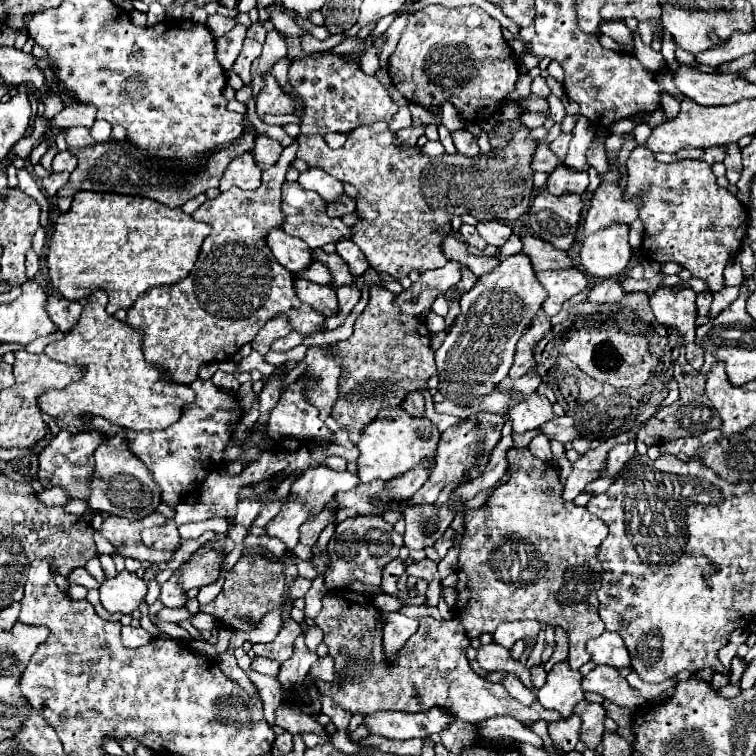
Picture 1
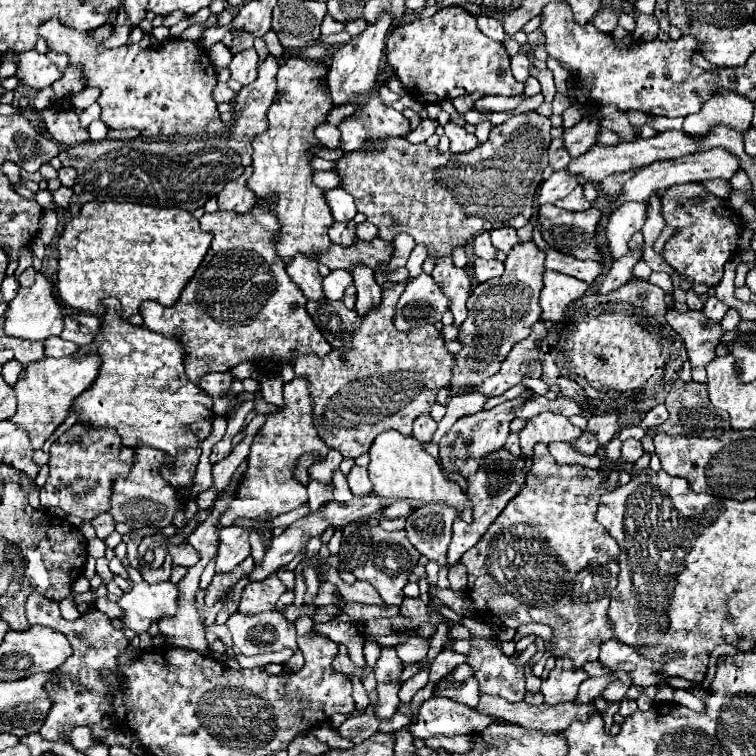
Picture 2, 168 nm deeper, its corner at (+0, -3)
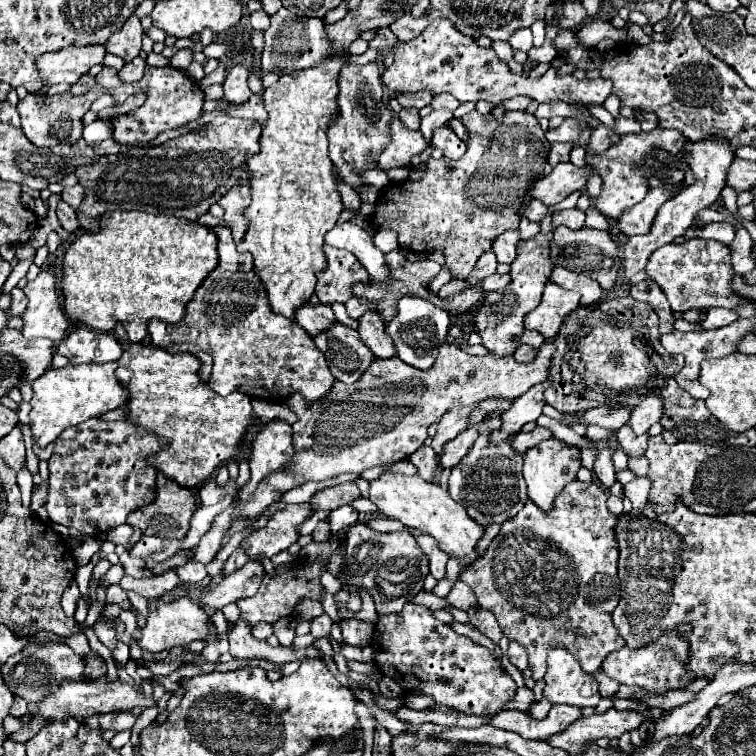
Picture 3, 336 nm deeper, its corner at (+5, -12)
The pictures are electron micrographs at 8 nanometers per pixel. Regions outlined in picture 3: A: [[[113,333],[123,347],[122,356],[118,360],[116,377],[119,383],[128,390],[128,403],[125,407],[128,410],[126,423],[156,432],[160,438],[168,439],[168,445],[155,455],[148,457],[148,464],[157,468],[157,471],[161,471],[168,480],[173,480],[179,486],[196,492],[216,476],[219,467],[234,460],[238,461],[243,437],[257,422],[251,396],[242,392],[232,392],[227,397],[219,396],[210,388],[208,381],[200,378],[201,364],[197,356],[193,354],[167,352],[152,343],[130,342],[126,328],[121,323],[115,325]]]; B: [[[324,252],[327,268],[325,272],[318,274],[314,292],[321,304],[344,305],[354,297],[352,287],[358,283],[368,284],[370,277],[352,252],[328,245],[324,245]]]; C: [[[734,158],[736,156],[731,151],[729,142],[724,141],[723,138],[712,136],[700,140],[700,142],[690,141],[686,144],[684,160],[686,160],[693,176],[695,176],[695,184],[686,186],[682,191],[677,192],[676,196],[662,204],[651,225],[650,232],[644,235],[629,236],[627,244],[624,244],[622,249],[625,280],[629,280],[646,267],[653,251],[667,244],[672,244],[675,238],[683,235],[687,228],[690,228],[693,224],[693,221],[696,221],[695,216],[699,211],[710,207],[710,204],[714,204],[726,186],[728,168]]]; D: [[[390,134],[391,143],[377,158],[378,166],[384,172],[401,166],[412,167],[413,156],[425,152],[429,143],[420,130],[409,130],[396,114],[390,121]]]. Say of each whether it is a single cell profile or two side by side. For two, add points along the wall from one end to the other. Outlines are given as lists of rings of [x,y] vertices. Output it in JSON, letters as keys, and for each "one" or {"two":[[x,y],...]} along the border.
{"A":"one","B":"one","C":"one","D":"one"}

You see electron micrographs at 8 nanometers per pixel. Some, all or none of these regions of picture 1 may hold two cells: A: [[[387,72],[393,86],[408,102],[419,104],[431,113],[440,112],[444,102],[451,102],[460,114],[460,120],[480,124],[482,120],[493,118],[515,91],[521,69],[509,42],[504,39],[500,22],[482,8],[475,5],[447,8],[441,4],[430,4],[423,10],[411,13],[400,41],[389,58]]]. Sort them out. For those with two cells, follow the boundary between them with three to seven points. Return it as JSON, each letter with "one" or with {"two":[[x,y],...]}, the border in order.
{"A":"one"}

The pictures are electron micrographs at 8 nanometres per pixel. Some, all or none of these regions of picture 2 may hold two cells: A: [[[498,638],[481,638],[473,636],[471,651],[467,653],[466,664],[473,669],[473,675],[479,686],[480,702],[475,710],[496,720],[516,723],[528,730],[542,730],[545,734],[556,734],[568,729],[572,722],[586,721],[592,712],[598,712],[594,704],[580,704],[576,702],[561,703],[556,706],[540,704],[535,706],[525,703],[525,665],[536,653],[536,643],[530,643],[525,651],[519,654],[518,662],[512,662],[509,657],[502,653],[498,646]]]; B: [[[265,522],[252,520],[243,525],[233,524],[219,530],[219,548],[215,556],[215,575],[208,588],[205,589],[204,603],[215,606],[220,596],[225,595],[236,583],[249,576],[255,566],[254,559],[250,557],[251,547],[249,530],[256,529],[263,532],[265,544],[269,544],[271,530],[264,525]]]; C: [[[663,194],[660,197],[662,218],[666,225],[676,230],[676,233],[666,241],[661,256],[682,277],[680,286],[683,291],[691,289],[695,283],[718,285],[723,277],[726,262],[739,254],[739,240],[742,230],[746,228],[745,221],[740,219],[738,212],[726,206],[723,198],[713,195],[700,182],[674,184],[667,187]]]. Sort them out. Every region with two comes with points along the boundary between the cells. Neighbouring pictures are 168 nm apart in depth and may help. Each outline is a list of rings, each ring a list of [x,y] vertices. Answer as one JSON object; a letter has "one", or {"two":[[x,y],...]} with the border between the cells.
{"A":{"two":[[481,693],[497,695],[510,702],[523,701]]},"B":{"two":[[249,556],[232,570],[215,574]]},"C":"one"}

